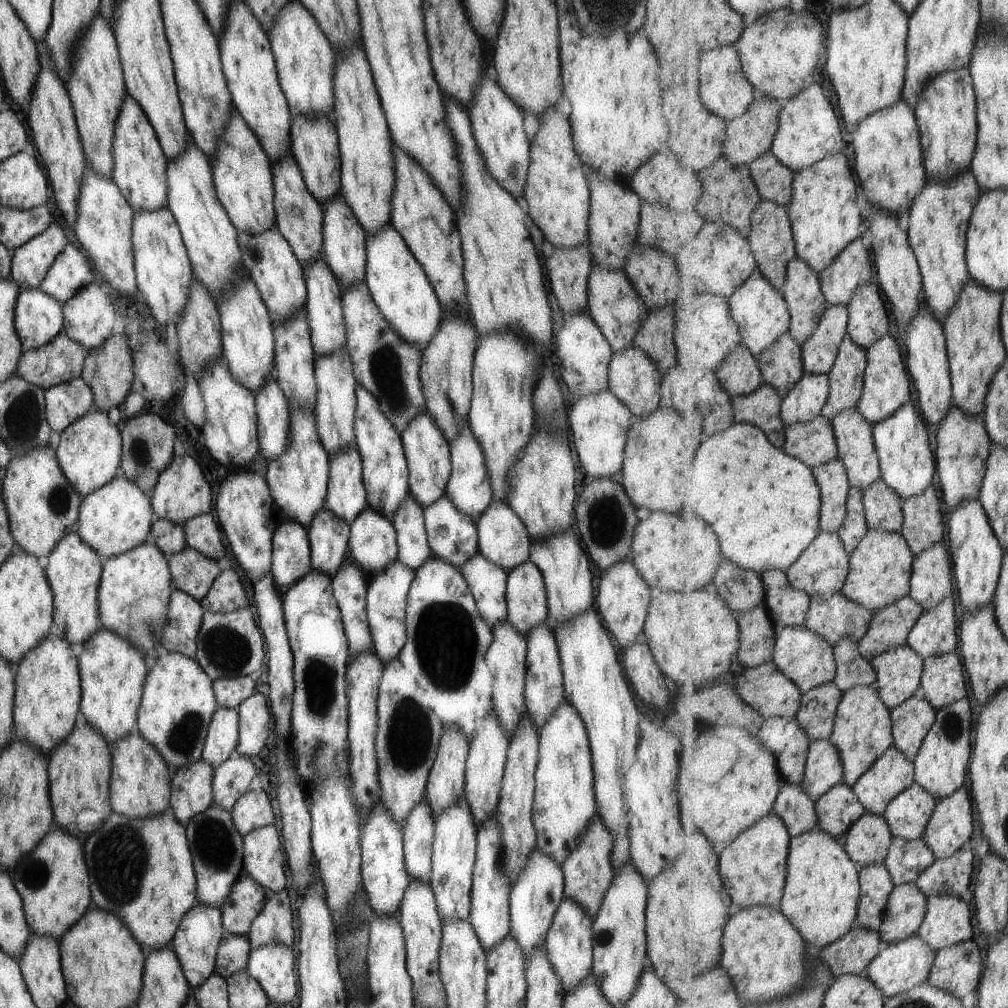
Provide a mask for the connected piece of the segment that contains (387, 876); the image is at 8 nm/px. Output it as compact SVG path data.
M379 800L372 804L367 819L360 826L360 876L373 916L395 915L409 882L404 868L402 828L380 806Z

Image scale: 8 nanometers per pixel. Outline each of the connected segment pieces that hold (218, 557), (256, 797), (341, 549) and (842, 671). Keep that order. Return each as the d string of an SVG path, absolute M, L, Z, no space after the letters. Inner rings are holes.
M209 513L195 515L182 526L186 545L217 562L224 562L221 528Z
M263 791L245 792L233 804L230 816L241 837L255 828L272 825L271 820L274 818L269 800Z
M324 506L314 513L307 526L310 568L333 578L348 551L348 534L349 525L333 516Z
M845 637L834 648L834 655L837 660L834 683L844 693L856 686L875 686L878 680L874 666L861 654L858 643Z

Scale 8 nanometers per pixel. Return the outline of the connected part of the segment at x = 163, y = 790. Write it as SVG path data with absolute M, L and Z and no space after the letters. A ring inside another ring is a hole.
M134 730L113 744L108 800L110 810L128 818L143 819L163 813L170 802L172 769L161 759L157 750Z

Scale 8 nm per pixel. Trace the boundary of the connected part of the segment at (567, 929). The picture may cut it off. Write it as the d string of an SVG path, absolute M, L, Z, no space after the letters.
M562 899L552 916L544 936L544 949L547 960L558 976L562 990L567 994L576 984L587 976L592 965L592 918L573 901Z

